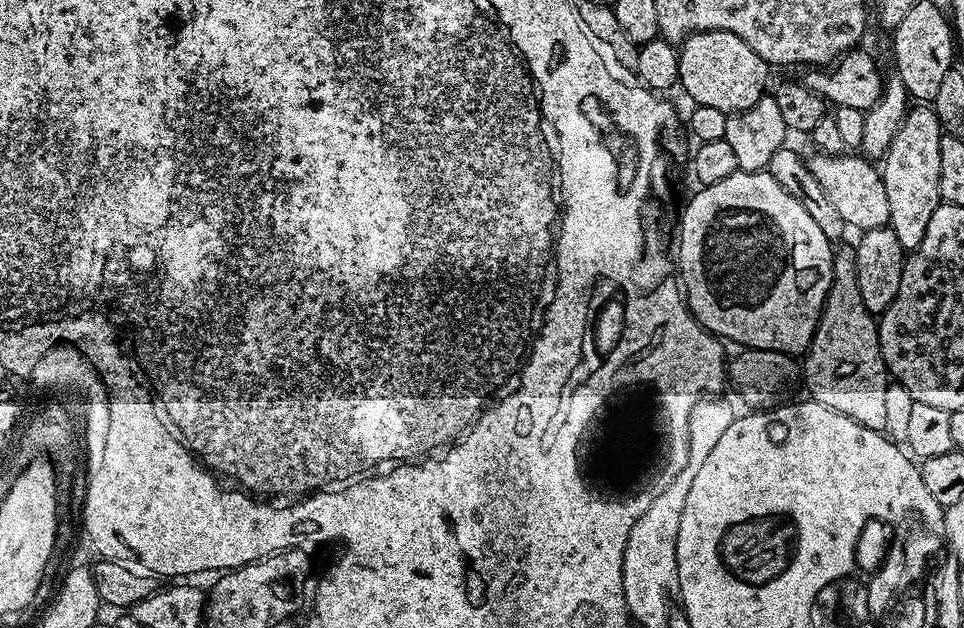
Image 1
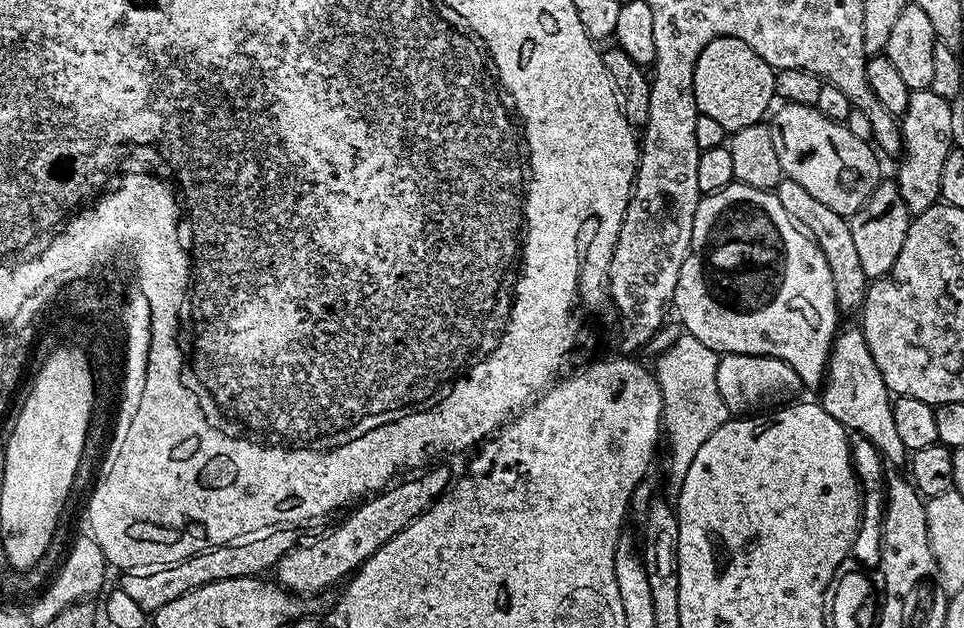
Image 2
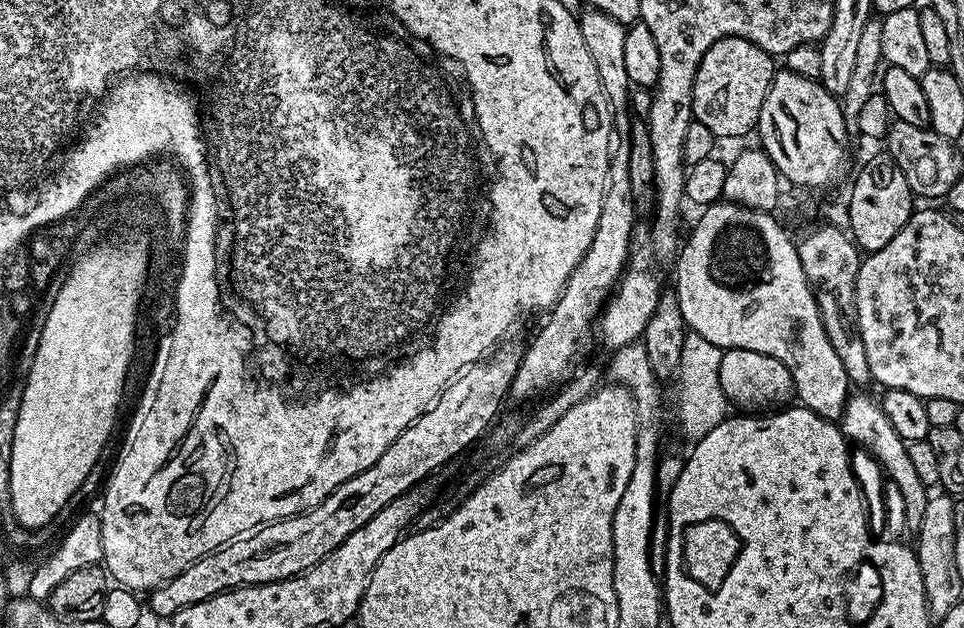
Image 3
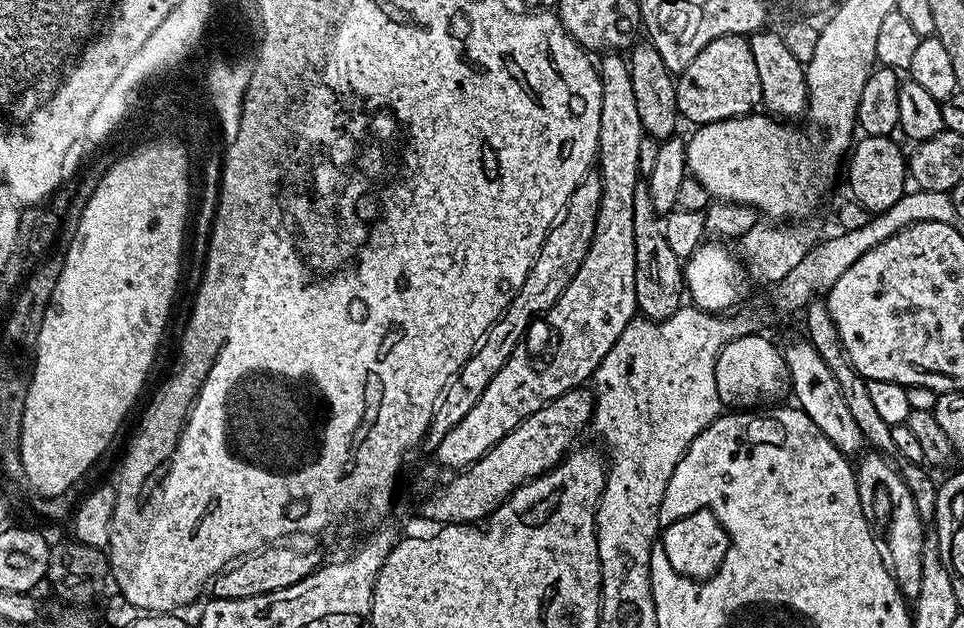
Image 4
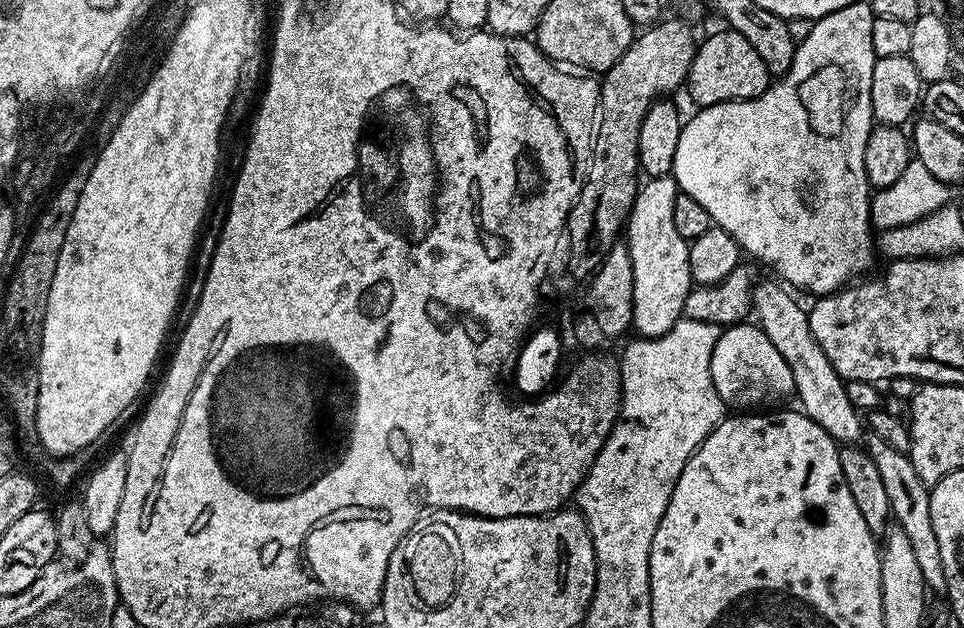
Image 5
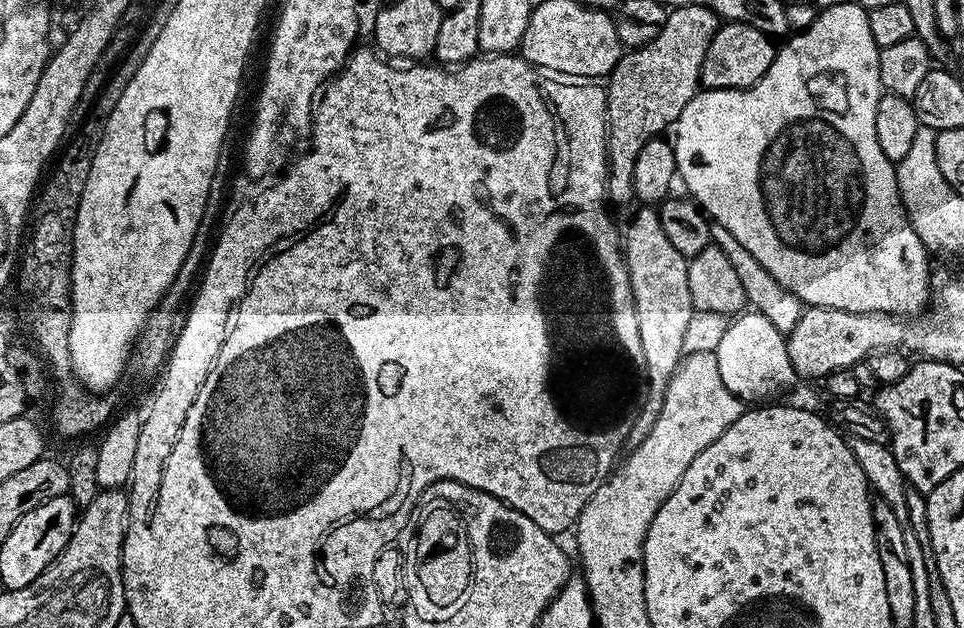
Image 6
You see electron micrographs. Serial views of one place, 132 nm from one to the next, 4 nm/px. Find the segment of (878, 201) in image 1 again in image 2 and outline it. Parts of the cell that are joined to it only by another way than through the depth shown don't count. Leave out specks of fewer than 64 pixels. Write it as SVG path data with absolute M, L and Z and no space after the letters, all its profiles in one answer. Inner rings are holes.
M784 102L780 106L775 109L776 117L775 112L771 117L770 127L781 173L814 194L822 206L830 206L834 214L852 217L881 183L877 149L869 141L850 134L847 123L826 118L811 104Z

